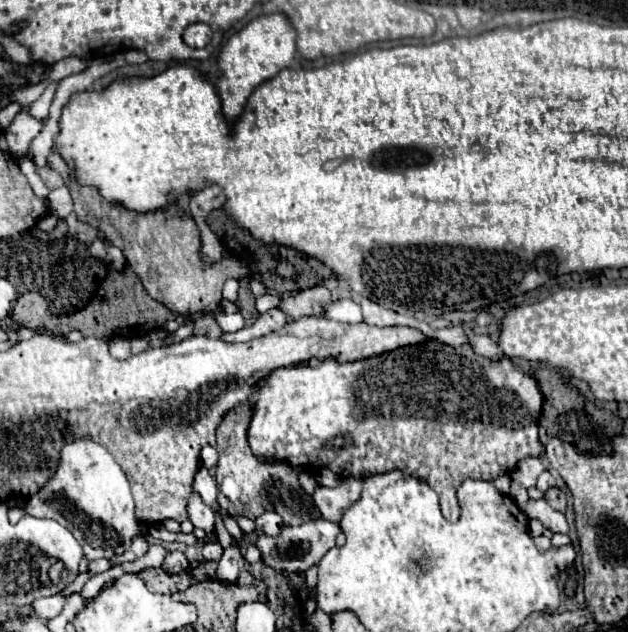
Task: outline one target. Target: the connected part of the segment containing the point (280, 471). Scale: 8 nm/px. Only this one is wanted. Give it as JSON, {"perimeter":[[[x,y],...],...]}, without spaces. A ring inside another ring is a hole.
{"perimeter":[[[241,403],[233,411],[229,411],[217,427],[219,463],[215,469],[215,479],[219,487],[219,505],[229,511],[229,515],[243,515],[249,519],[255,519],[265,511],[275,511],[281,513],[285,525],[301,525],[305,521],[319,519],[319,509],[315,509],[311,495],[301,489],[297,471],[291,465],[281,461],[261,461],[251,453],[247,443],[247,427],[251,415],[251,403]]]}

